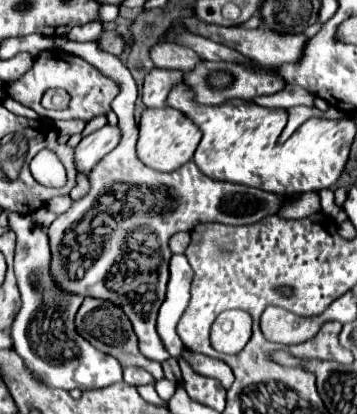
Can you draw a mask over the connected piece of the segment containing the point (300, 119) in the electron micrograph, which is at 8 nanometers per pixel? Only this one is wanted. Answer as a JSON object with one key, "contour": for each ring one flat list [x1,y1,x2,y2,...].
{"contour":[[296,106,287,110,288,113,288,125,283,130,278,144,283,144,287,139,305,122,311,117,321,117,321,118,339,118,341,112,336,108,329,108,327,112,321,112,319,109,307,106]]}

